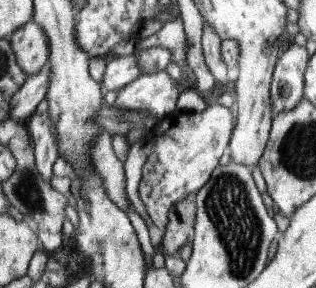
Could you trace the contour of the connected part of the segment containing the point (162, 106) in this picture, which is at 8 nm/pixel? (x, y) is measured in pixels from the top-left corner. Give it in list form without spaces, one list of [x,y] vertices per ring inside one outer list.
[[[165,71],[141,74],[117,91],[115,105],[123,110],[149,110],[157,118],[176,113],[175,104],[181,92]]]

